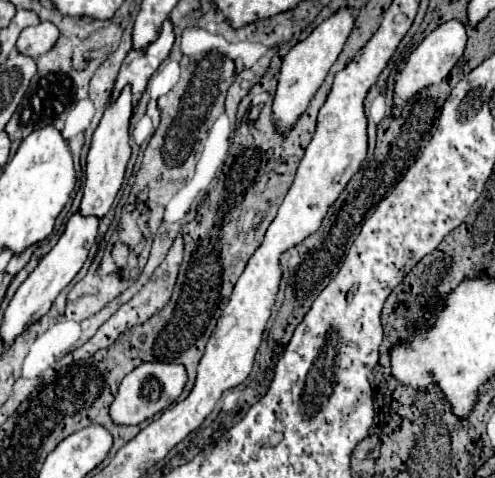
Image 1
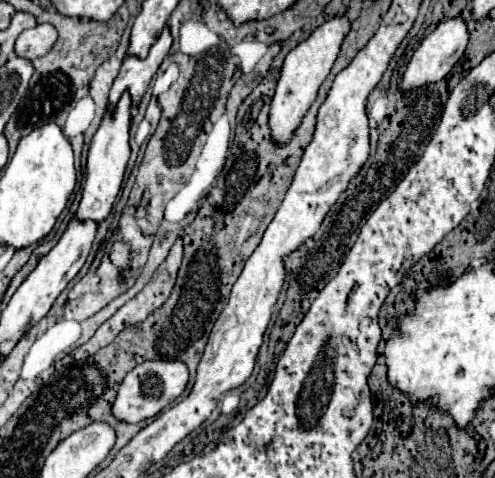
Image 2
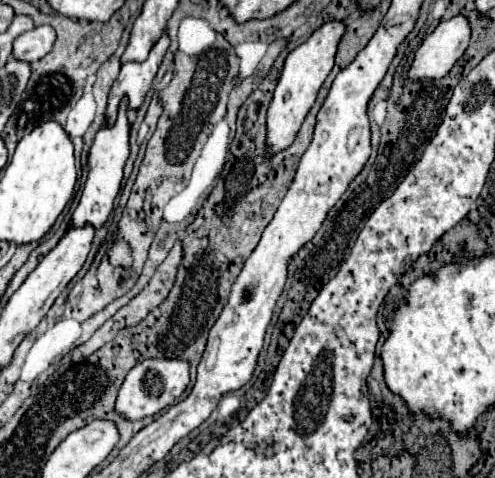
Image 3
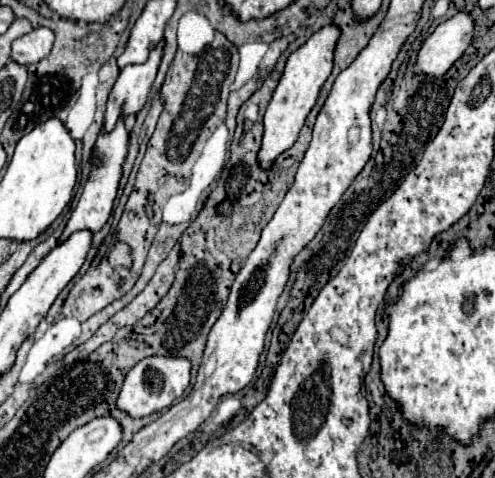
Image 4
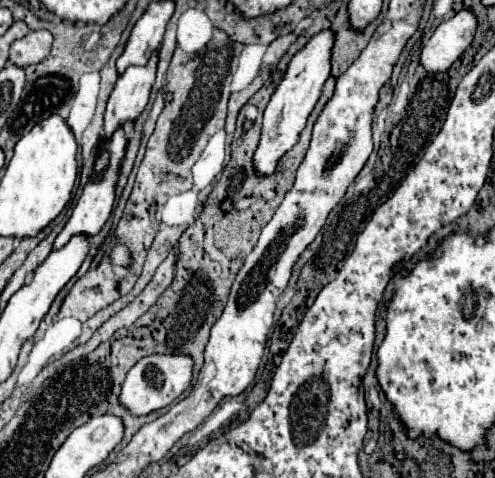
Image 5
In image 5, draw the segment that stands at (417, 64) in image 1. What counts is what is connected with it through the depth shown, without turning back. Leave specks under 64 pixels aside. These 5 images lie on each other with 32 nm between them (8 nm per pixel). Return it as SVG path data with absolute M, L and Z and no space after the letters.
M460 10L450 20L444 20L420 52L420 66L426 72L446 72L462 52L472 44L476 18L468 10Z

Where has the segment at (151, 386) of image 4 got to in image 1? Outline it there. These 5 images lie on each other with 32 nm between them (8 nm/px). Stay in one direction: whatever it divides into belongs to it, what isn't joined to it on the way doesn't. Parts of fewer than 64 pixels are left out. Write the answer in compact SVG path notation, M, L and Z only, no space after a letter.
M164 362L140 364L120 382L114 402L110 404L110 418L118 426L138 426L144 420L154 418L170 404L174 404L182 394L184 384L186 384L186 370L180 364L164 364Z

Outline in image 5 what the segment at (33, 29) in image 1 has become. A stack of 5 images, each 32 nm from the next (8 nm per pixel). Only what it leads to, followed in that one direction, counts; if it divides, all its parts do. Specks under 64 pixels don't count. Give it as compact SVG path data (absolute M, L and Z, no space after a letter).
M34 30L28 32L24 38L16 40L10 48L10 62L16 66L38 64L50 54L52 48L52 34L48 30Z

